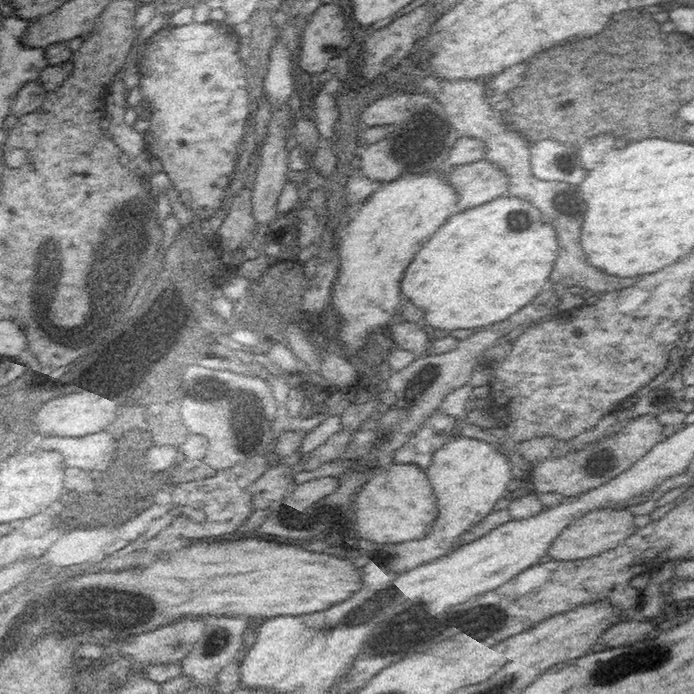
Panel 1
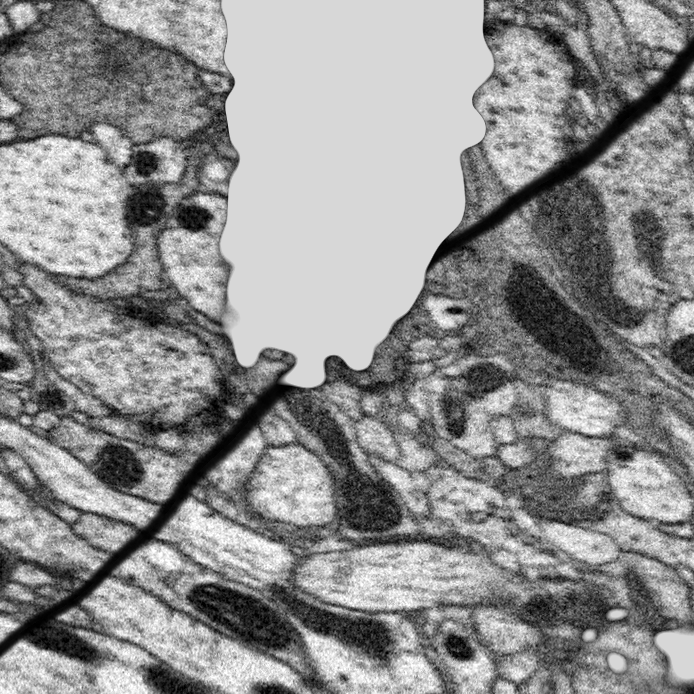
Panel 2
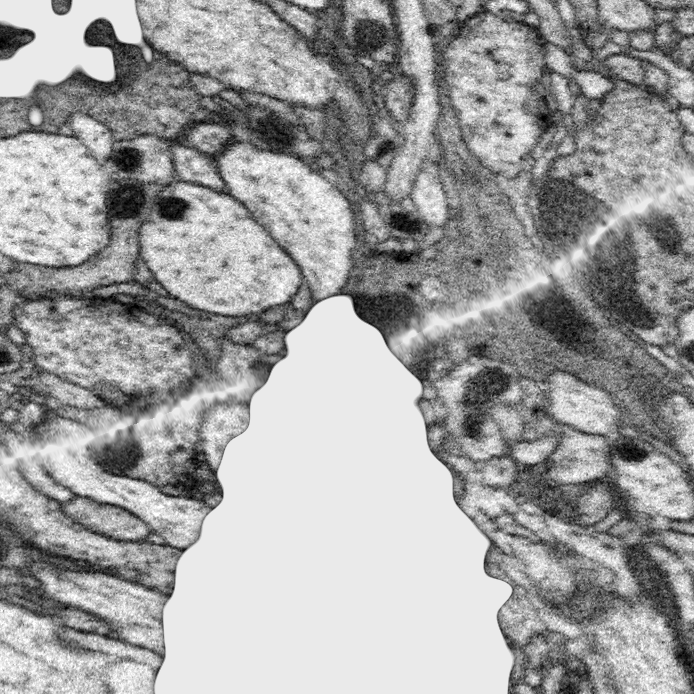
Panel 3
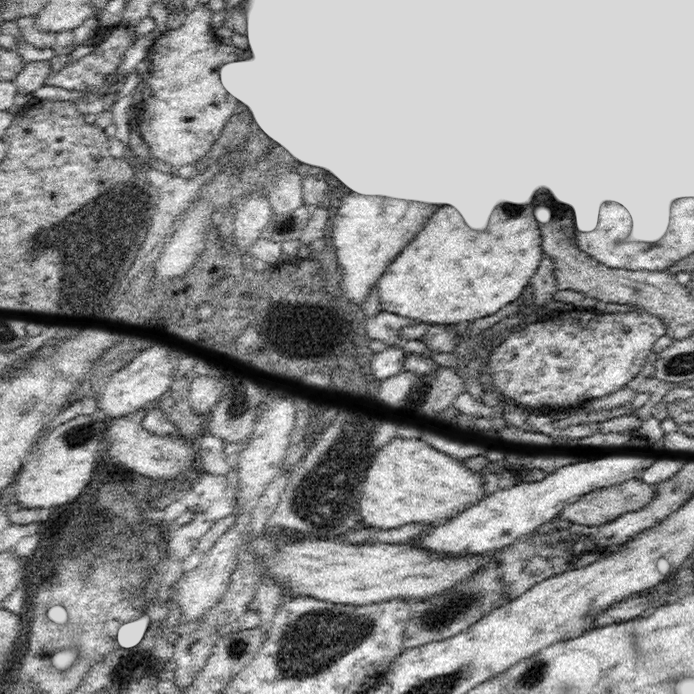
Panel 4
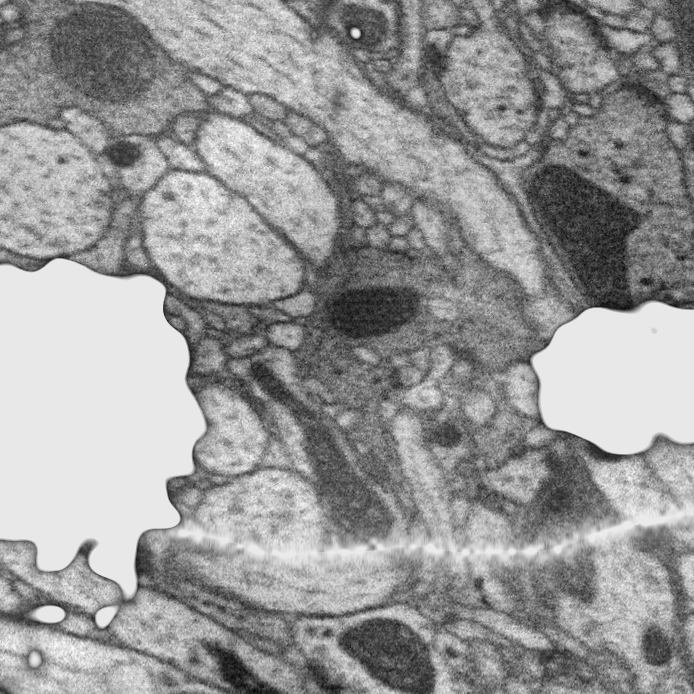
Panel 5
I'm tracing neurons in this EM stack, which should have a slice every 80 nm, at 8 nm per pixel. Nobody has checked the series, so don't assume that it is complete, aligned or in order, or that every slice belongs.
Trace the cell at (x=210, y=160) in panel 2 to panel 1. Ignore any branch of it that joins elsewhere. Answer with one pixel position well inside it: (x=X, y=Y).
(x=474, y=184)

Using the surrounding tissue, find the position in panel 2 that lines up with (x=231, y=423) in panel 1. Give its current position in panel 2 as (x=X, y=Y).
(x=472, y=410)

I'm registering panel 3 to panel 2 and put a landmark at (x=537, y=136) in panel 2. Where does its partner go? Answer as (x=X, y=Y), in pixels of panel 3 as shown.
(x=515, y=125)

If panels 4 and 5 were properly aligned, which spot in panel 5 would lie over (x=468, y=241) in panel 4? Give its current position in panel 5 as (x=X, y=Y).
(x=214, y=231)

